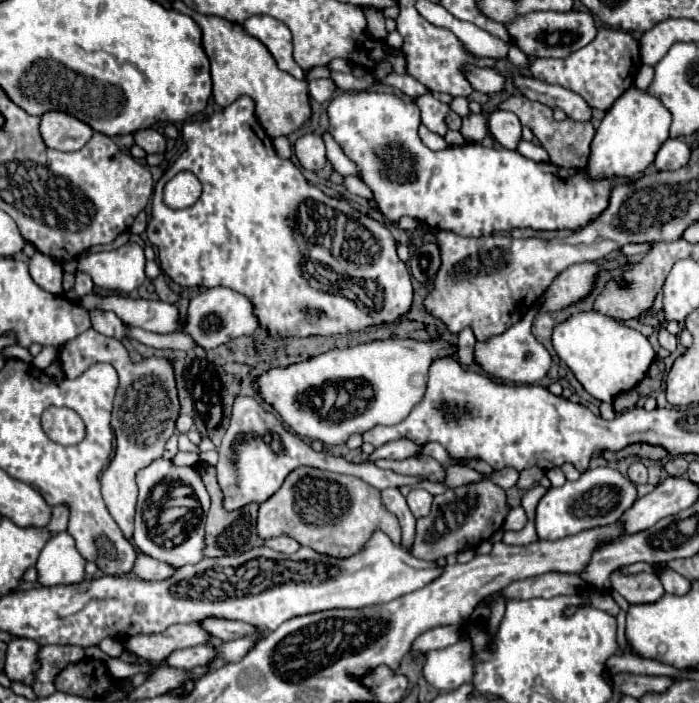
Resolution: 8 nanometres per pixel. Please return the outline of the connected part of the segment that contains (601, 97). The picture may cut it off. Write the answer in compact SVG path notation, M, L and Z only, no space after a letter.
M600 27L594 43L588 43L582 51L574 51L574 55L568 55L566 59L534 59L530 63L530 73L538 81L554 83L578 93L592 109L608 111L612 103L632 87L638 65L642 65L642 61L638 63L638 41L626 31Z

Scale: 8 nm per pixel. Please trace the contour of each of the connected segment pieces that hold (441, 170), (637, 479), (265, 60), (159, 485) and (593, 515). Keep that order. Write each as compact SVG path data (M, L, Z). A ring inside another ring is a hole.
M354 91L354 93L342 93L334 97L328 105L328 131L336 139L336 143L342 147L346 157L356 163L358 177L366 183L366 187L372 191L374 201L378 203L384 217L390 221L398 221L402 215L414 217L430 225L432 229L440 231L452 231L462 237L480 237L480 235L492 235L500 231L510 231L514 227L530 227L530 229L582 229L586 227L594 217L598 217L610 197L610 179L592 181L586 171L574 171L574 169L560 169L552 163L536 163L532 159L522 157L518 151L510 149L496 149L486 147L480 143L466 143L466 145L454 145L440 151L428 149L420 137L420 111L418 105L410 99L400 99L392 93L378 93L378 91ZM388 145L402 145L406 153L410 153L416 159L416 183L398 183L386 173L386 163L380 159L380 153Z
M634 461L630 467L628 467L628 477L638 485L638 483L646 483L646 465L642 461Z
M174 1L172 9L182 11L182 15L190 15L202 31L202 47L206 51L206 57L210 59L212 99L220 107L228 107L240 95L248 95L254 101L254 115L258 123L272 139L290 135L308 121L310 103L306 81L298 81L290 73L278 69L272 53L256 37L248 35L242 25L230 23L222 17L200 15L198 11L186 7L182 1Z
M156 459L152 465L138 471L136 483L138 483L140 493L138 493L136 523L134 523L132 539L134 539L134 545L138 547L138 551L142 551L144 555L150 555L158 561L170 563L172 567L200 563L204 559L204 555L202 555L204 517L206 517L206 511L210 507L210 497L206 493L206 487L204 487L198 471L194 467L176 467L172 461ZM176 505L188 505L192 515L194 515L194 519L180 519L178 521L178 529L182 529L180 535L172 535L174 533L174 531L170 531L174 527L172 523L160 525L160 519L158 519L164 509L170 509ZM198 511L200 511L200 519L196 519Z
M610 467L588 469L576 481L566 481L562 487L550 487L548 493L540 499L536 509L536 531L540 539L562 539L576 535L580 531L616 523L624 511L634 505L638 497L636 485L624 477L620 471Z

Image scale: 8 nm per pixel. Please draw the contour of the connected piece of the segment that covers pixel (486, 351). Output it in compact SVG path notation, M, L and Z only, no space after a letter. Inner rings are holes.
M534 305L516 325L512 325L506 333L490 337L488 341L476 343L476 361L482 365L482 369L502 381L512 381L512 383L526 383L526 385L536 385L542 377L546 377L550 369L550 353L544 349L542 343L538 343L530 331L532 319L538 315L540 305Z

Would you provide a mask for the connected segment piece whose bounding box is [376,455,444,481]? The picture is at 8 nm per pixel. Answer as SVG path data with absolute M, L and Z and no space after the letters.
M414 455L414 457L402 459L402 461L380 459L380 461L376 461L376 465L380 469L392 469L402 475L422 475L422 477L428 477L434 481L440 481L444 475L444 467L436 459L424 457L424 455Z

